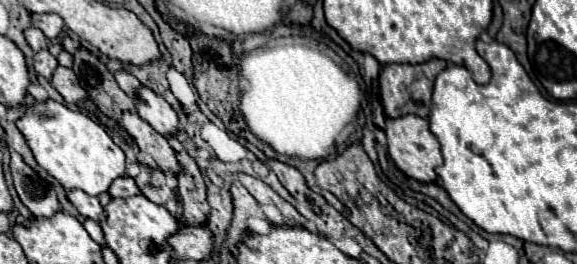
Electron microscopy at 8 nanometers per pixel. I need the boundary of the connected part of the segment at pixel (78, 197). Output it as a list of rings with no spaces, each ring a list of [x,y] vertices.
[[[71,189],[71,191],[67,191],[67,199],[75,205],[75,209],[83,217],[89,217],[93,221],[103,219],[103,205],[97,201],[97,197],[91,197],[91,195],[87,195],[85,191],[79,191],[79,189]]]

